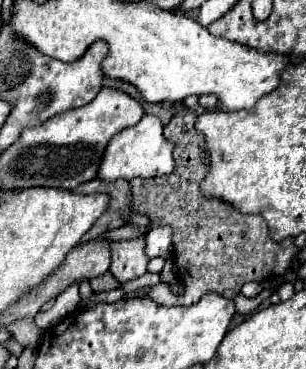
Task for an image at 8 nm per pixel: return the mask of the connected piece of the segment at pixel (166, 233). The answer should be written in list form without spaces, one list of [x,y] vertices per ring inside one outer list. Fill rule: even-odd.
[[[169,226],[151,228],[145,236],[145,242],[147,242],[145,252],[149,258],[155,258],[155,256],[167,258],[173,252],[173,230]]]

